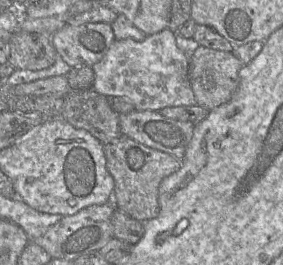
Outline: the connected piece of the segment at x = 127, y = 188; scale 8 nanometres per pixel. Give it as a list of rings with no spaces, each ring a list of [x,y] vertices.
[[[127,136],[104,144],[104,152],[107,170],[114,179],[112,201],[116,209],[142,223],[156,218],[160,213],[160,183],[165,177],[178,171],[182,162],[169,153],[143,145]]]

